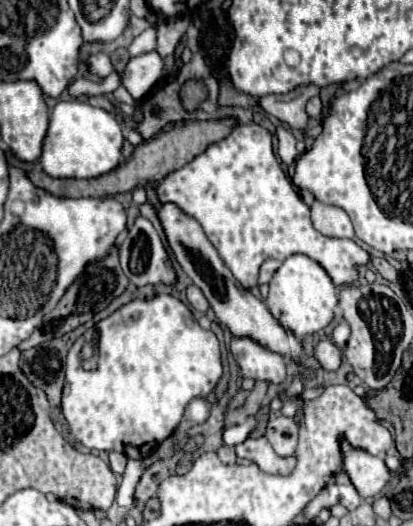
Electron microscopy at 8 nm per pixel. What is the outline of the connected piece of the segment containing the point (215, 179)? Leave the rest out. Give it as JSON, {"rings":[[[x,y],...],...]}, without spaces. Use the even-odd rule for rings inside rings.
{"rings":[[[253,122],[245,126],[235,126],[227,138],[211,144],[201,156],[191,160],[181,170],[171,172],[157,186],[157,196],[161,202],[177,204],[181,210],[185,210],[203,226],[203,232],[207,234],[211,244],[217,248],[225,266],[245,288],[257,286],[259,266],[267,258],[285,260],[291,254],[305,254],[317,264],[321,264],[337,286],[353,284],[357,280],[357,266],[367,266],[371,262],[369,252],[363,250],[353,240],[327,238],[313,228],[311,218],[309,218],[309,206],[293,190],[291,180],[285,176],[279,160],[273,154],[271,134],[263,126],[253,124]]]}

